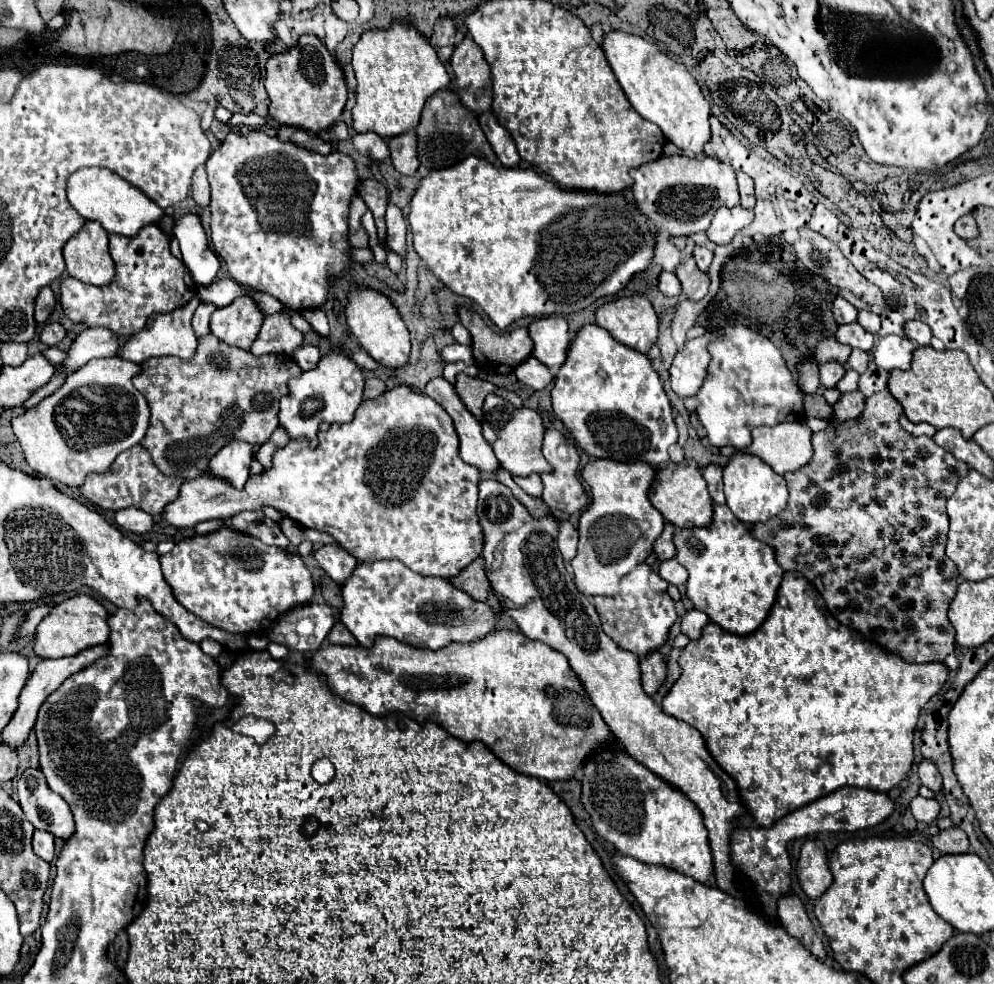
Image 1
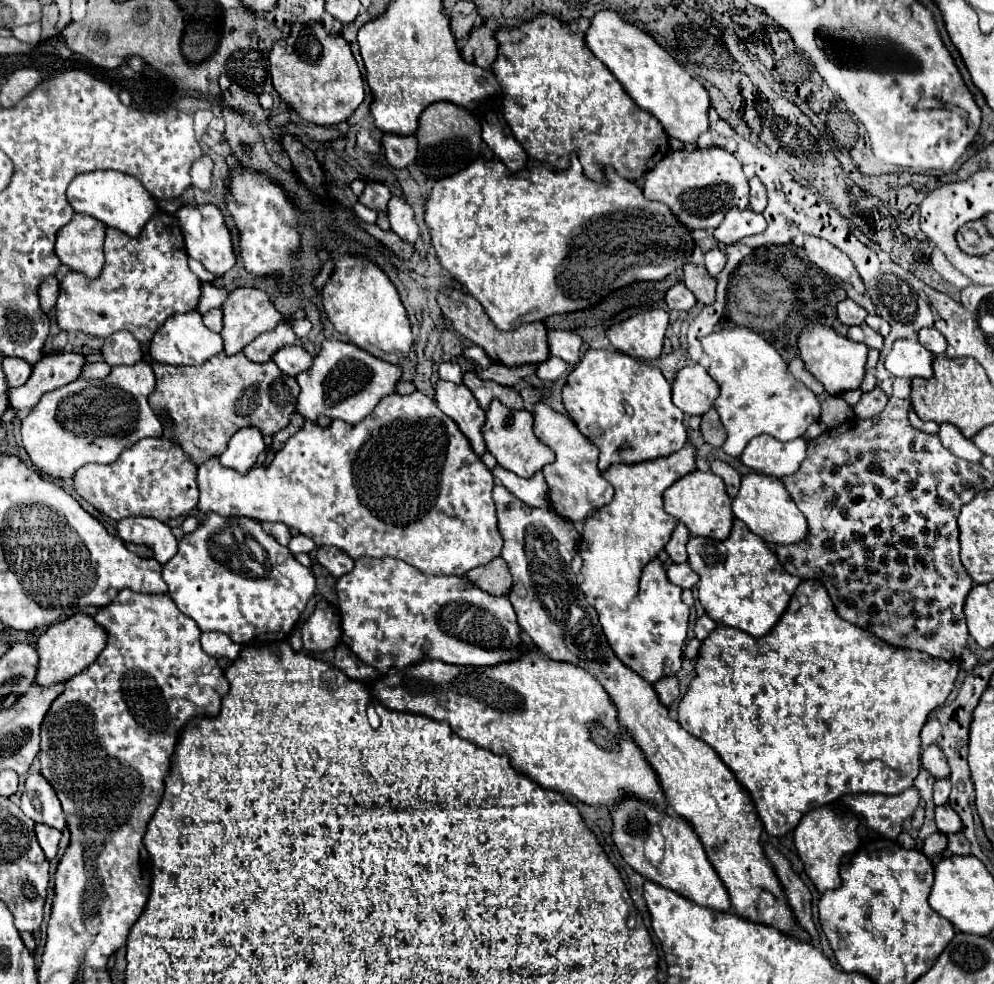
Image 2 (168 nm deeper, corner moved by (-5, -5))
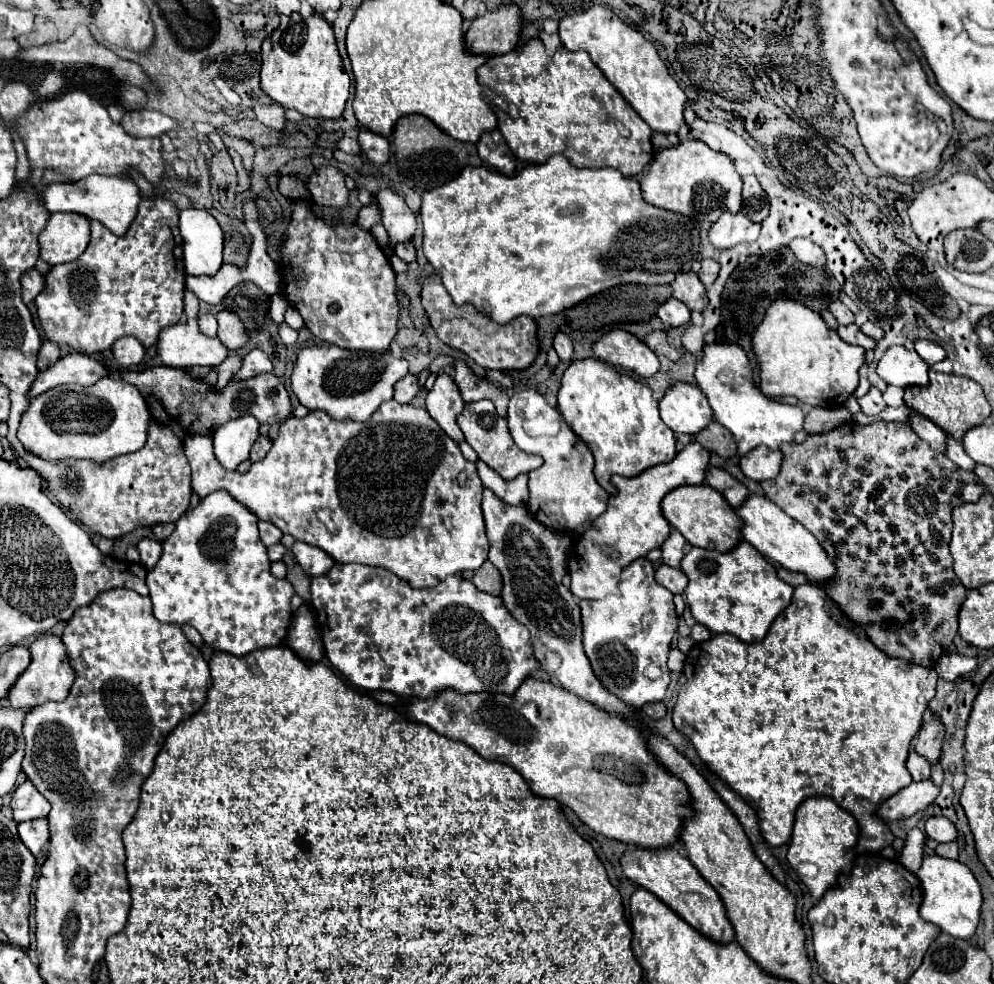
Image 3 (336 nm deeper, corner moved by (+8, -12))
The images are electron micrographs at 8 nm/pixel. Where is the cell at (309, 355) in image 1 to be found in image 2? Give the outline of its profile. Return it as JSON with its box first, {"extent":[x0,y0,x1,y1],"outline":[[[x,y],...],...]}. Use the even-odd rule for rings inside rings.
{"extent":[272,346,312,376],"outline":[[[284,346],[280,348],[272,360],[278,364],[278,368],[282,372],[286,372],[288,376],[298,376],[300,372],[304,372],[306,368],[310,368],[312,364],[312,356],[302,348],[302,346]]]}

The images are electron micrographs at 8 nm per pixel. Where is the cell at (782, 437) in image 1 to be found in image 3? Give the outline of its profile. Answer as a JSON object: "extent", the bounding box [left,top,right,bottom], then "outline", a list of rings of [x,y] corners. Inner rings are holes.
{"extent":[739,447,783,481],"outline":[[[755,447],[753,451],[749,451],[739,459],[741,471],[753,481],[775,479],[779,475],[781,463],[783,463],[783,453],[773,451],[769,447]]]}

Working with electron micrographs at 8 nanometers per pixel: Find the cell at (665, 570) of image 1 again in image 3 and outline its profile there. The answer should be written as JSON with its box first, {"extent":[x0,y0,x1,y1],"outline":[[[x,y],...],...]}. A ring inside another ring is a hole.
{"extent":[655,565,687,593],"outline":[[[661,565],[655,571],[655,581],[663,587],[667,587],[671,593],[683,593],[687,587],[687,577],[681,569],[673,569],[669,565]]]}

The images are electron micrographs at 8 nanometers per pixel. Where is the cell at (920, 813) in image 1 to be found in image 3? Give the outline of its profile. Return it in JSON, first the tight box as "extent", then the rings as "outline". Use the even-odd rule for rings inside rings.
{"extent":[925,817,957,843],"outline":[[[929,817],[925,821],[925,835],[929,839],[935,839],[937,843],[947,843],[947,841],[953,841],[957,837],[957,831],[955,831],[955,825],[949,819]]]}

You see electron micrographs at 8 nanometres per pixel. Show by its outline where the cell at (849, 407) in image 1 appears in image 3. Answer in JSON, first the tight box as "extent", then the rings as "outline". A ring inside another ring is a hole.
{"extent":[857,387,887,415],"outline":[[[871,387],[869,393],[863,395],[861,399],[857,399],[857,401],[859,401],[861,411],[865,415],[877,415],[877,413],[881,413],[887,407],[885,401],[883,401],[883,397],[881,397],[881,391],[877,387]]]}

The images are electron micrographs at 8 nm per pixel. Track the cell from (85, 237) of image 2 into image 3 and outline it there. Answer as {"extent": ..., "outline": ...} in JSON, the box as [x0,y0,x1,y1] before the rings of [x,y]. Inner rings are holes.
{"extent":[39,213,89,265],"outline":[[[53,213],[39,235],[41,259],[49,265],[71,263],[89,243],[89,219],[73,213]]]}

